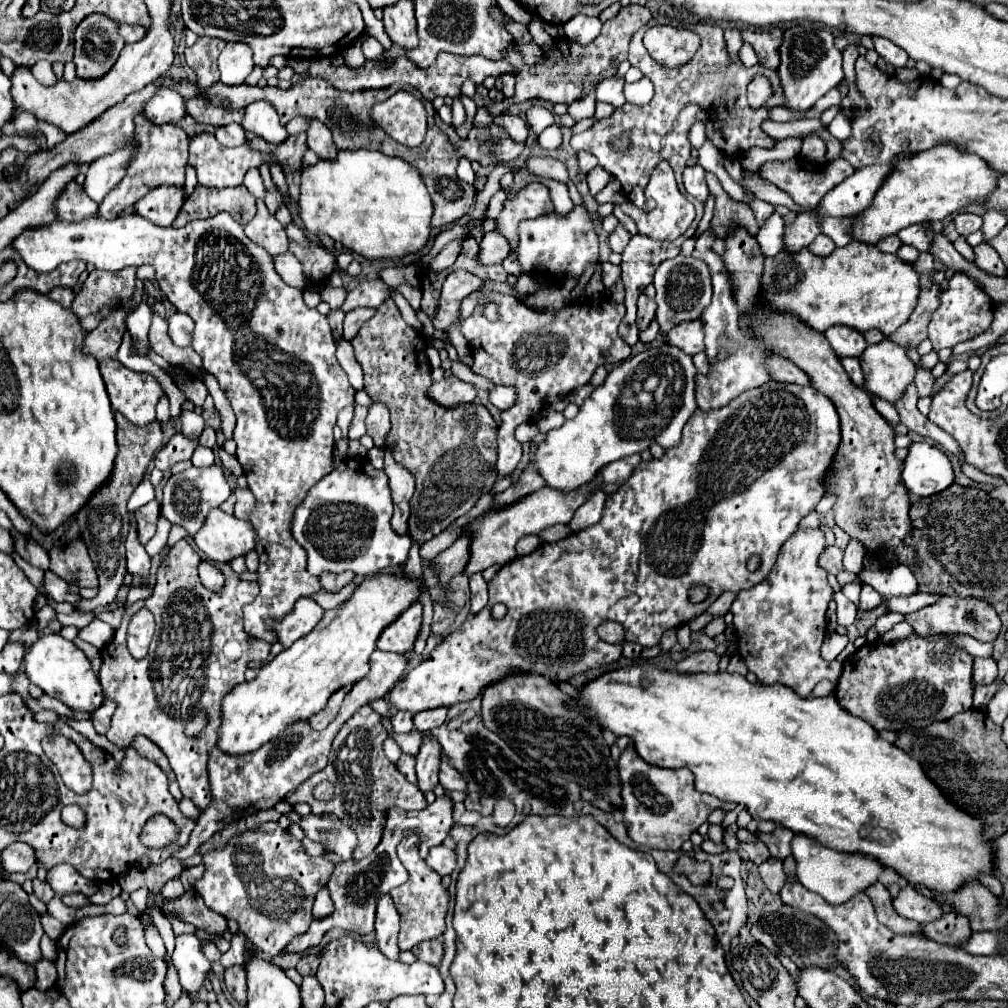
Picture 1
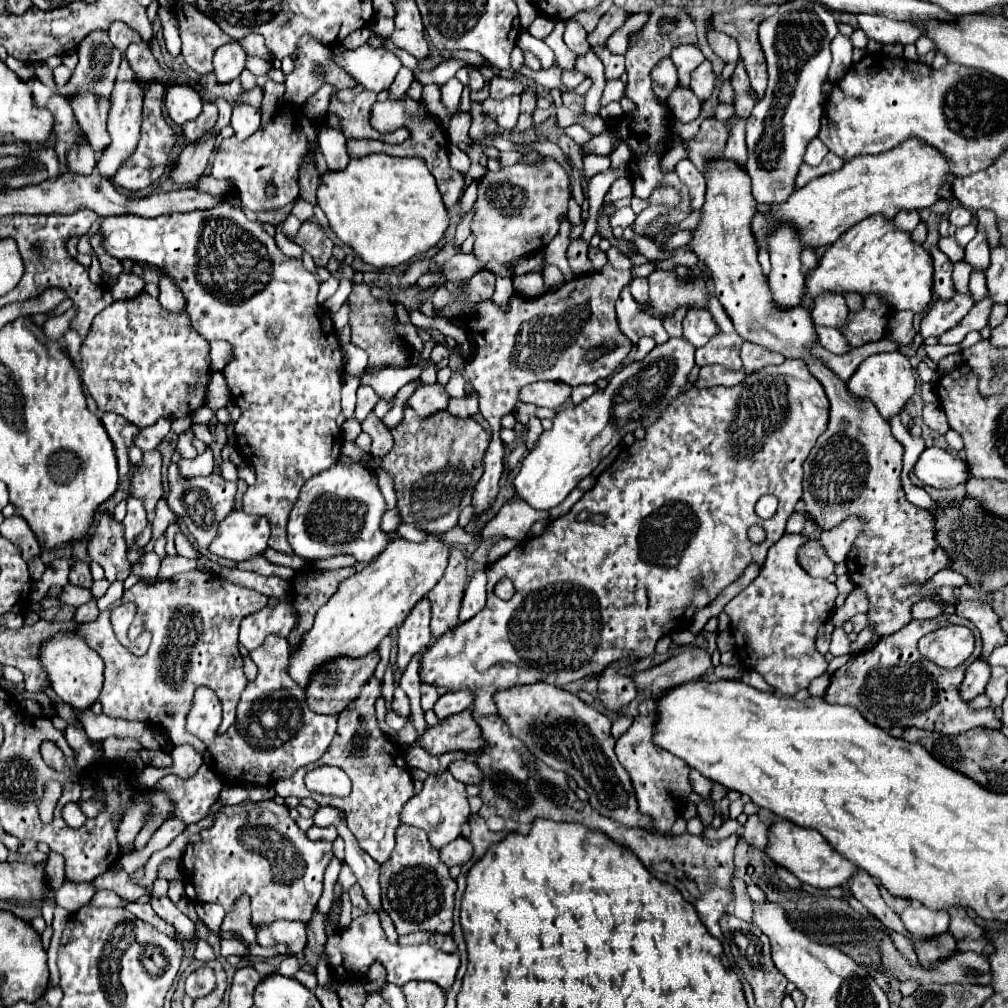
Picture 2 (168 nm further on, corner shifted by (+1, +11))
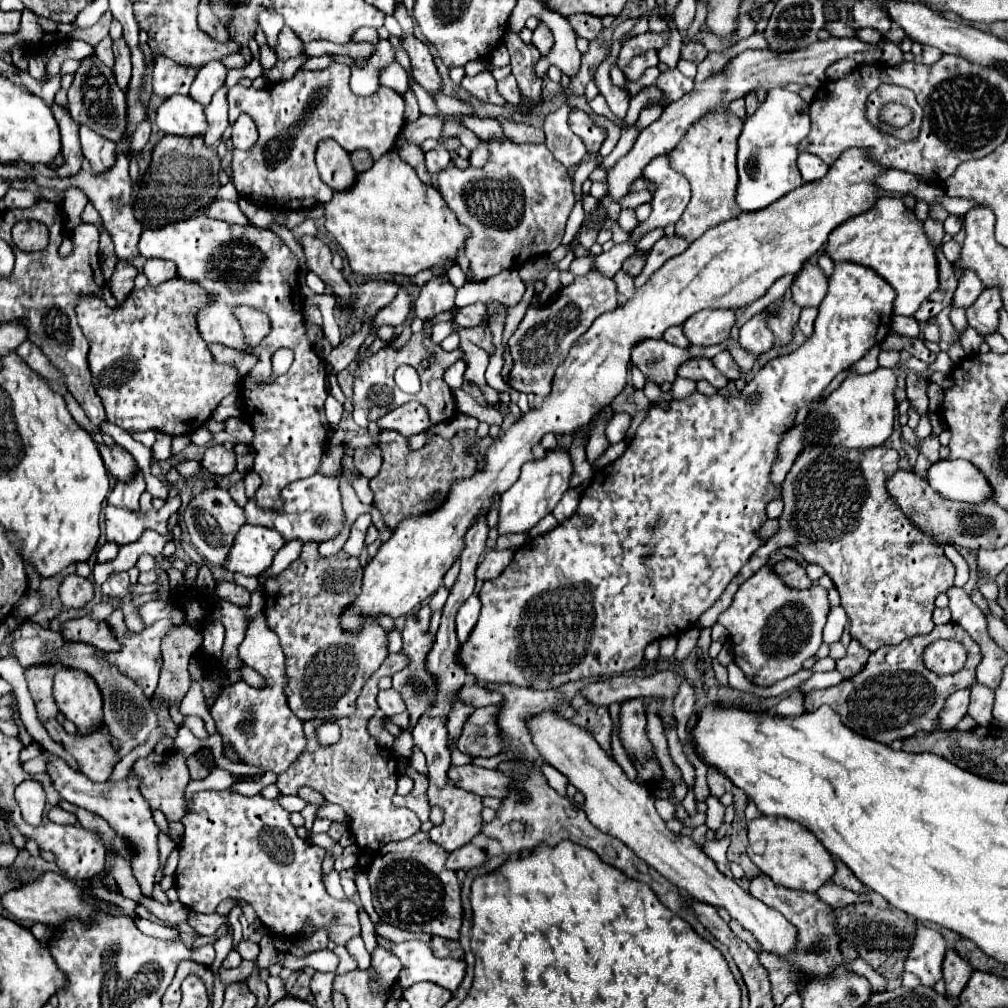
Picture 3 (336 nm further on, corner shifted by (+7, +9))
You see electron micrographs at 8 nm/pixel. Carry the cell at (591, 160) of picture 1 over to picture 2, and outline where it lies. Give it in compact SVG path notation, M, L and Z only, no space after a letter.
M586 155L584 157L584 175L586 179L590 179L592 175L604 171L610 167L610 159L608 157L596 157L596 155Z

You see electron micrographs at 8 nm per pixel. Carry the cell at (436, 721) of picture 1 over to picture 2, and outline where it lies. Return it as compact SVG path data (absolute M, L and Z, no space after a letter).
M462 689L462 691L450 691L442 697L438 697L436 705L434 705L434 713L438 719L444 719L452 713L460 713L464 709L468 709L472 705L472 691L470 689Z

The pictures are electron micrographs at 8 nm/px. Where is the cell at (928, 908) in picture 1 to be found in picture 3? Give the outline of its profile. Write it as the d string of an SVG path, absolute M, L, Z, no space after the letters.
M918 923L918 939L906 961L906 971L920 977L924 987L934 987L942 981L942 961L944 961L946 941L944 937L930 927Z

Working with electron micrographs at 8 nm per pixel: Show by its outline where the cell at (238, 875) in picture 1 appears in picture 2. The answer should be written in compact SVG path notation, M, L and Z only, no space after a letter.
M244 801L240 805L220 809L218 803L212 805L210 813L216 813L216 821L210 829L202 831L200 843L190 843L182 855L184 869L184 885L186 895L192 901L218 903L228 913L234 911L236 901L242 895L250 897L252 911L252 927L270 925L276 919L288 921L308 921L312 911L322 895L322 879L324 871L330 865L334 851L332 843L326 841L310 841L306 833L288 817L288 809L284 805L276 805L274 801Z

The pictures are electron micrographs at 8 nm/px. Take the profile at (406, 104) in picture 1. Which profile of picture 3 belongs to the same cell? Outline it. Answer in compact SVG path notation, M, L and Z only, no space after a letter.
M328 65L322 71L296 71L290 81L268 83L264 89L234 85L228 90L228 118L233 123L239 117L239 112L250 115L258 127L258 141L252 151L234 149L232 159L232 183L238 189L238 195L250 201L270 203L282 211L306 211L318 203L328 203L334 195L330 187L326 187L316 171L314 151L318 141L334 139L348 153L366 149L374 161L378 161L384 153L392 151L396 139L404 127L404 99L394 89L380 85L376 93L360 97L350 91L350 67L348 65Z

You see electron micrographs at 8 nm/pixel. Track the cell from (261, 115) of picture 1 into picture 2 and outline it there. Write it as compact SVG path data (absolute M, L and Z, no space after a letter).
M246 103L236 105L232 109L232 121L230 121L236 137L244 139L244 137L250 137L252 133L256 133L260 127L260 115L262 115L260 109L256 109L252 105L246 105Z

